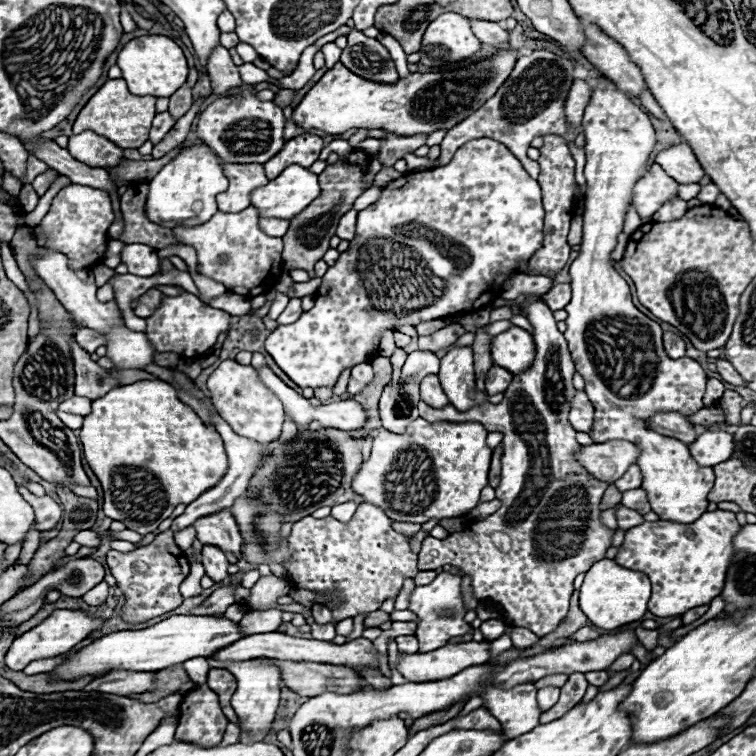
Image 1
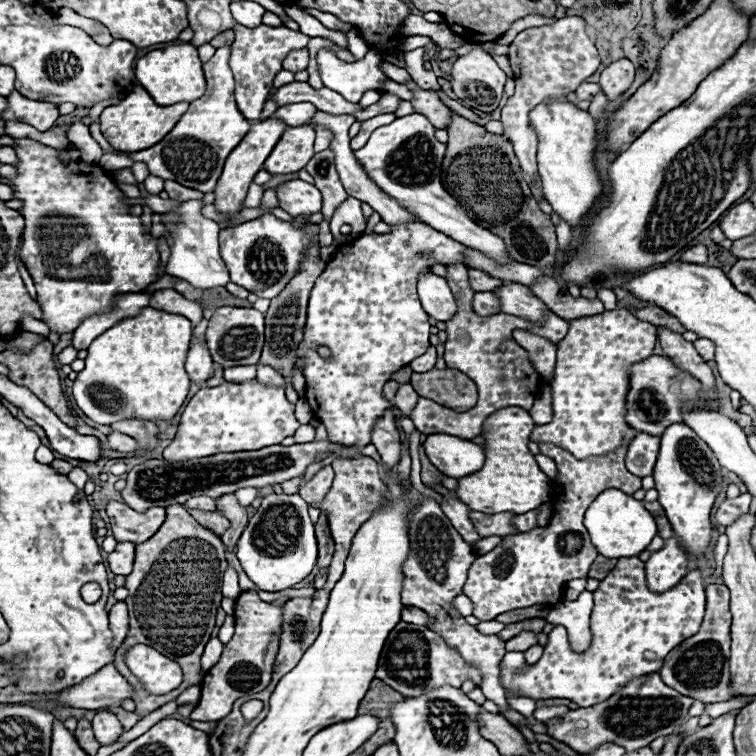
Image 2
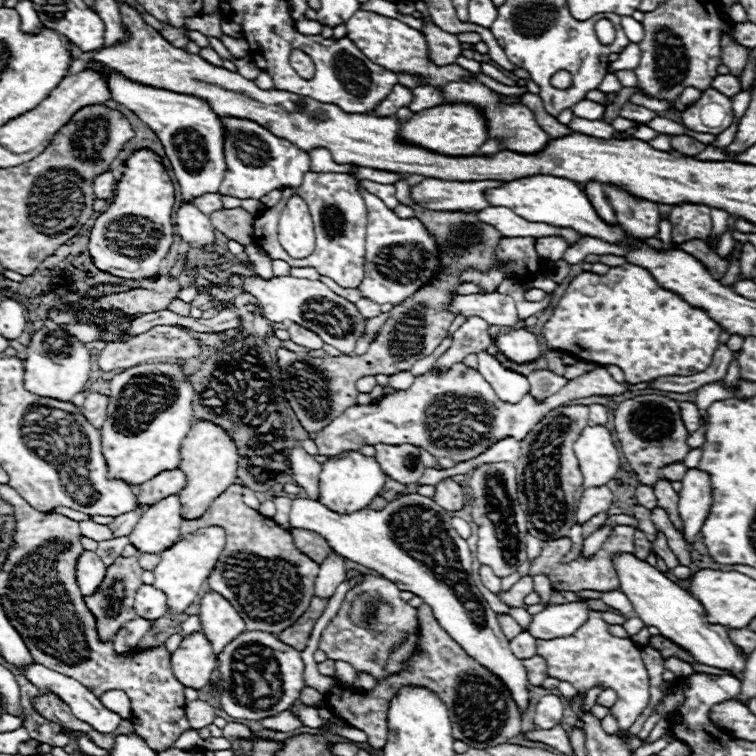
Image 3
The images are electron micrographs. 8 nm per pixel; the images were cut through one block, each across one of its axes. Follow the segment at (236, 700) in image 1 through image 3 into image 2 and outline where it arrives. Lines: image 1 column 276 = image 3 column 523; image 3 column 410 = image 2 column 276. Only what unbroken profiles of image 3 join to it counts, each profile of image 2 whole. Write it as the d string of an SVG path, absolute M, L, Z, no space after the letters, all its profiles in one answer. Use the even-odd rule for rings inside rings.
M270 494L250 518L238 540L236 552L248 578L264 592L280 592L308 578L316 566L318 548L314 524L308 516L308 504L298 494Z

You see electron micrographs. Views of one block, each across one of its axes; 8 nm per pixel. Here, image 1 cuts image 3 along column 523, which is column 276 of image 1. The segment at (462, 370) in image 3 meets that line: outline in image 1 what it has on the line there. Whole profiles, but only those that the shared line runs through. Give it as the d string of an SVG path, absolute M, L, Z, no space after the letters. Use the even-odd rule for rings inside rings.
M224 360L208 378L208 390L218 414L240 436L252 438L262 444L270 444L280 438L284 424L284 410L280 400L260 382L252 366L242 366L236 360Z

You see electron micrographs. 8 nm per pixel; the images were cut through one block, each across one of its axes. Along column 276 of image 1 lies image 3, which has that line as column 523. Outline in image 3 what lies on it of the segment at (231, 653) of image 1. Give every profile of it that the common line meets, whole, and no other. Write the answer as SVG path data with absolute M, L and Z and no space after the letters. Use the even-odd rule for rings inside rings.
M522 632L522 634L518 634L516 638L510 640L510 650L512 650L512 654L514 654L516 658L526 660L526 658L536 656L536 644L534 644L534 642L536 642L536 640L534 640L532 634Z

